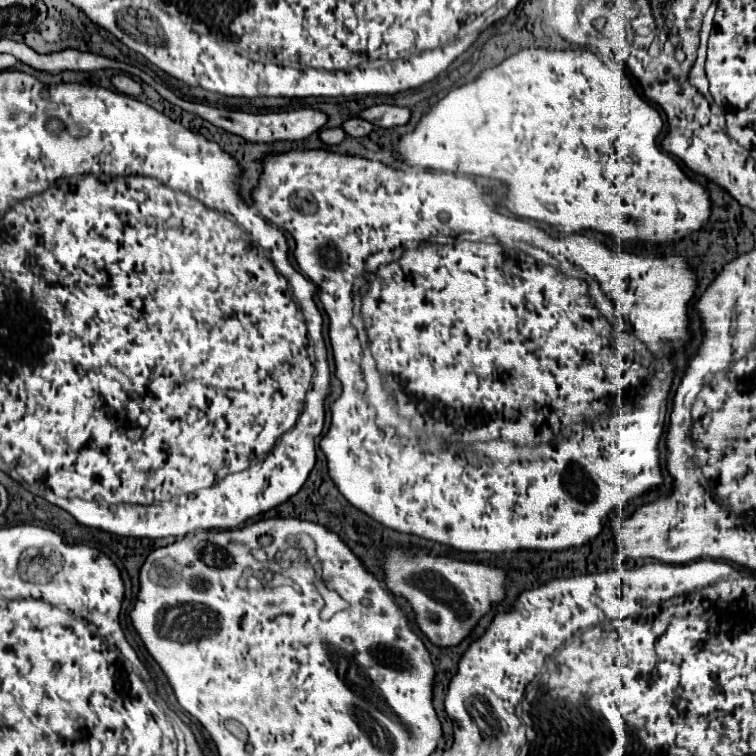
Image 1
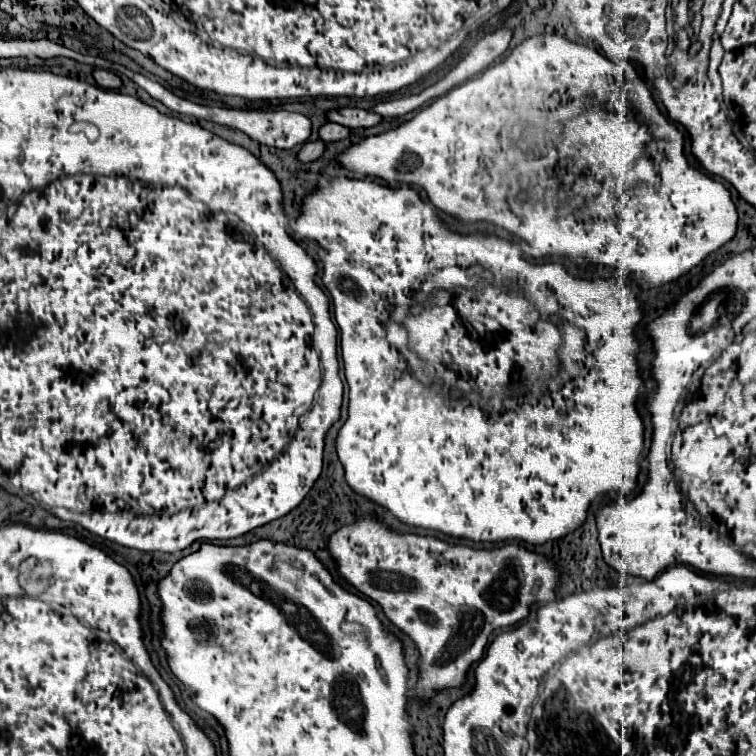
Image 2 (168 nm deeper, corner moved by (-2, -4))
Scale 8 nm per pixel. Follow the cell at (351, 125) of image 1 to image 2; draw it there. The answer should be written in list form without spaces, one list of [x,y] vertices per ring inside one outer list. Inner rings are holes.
[[[328,122],[320,128],[320,138],[326,140],[326,142],[334,142],[334,140],[344,140],[350,136],[350,128],[342,126],[342,124],[334,124],[334,122]]]

